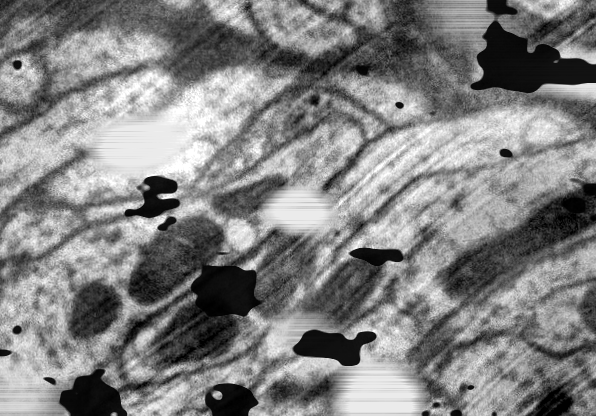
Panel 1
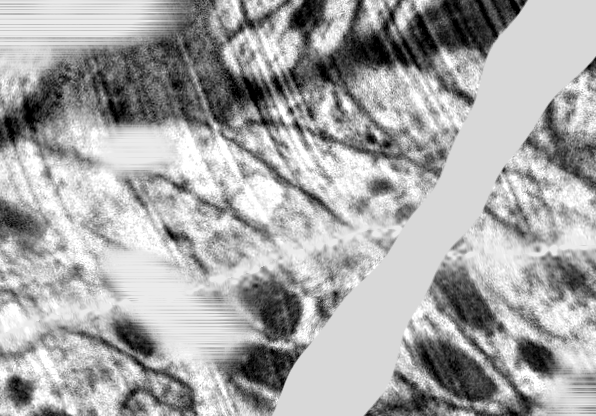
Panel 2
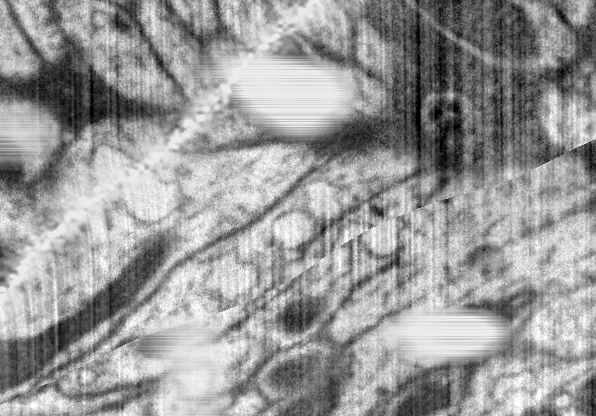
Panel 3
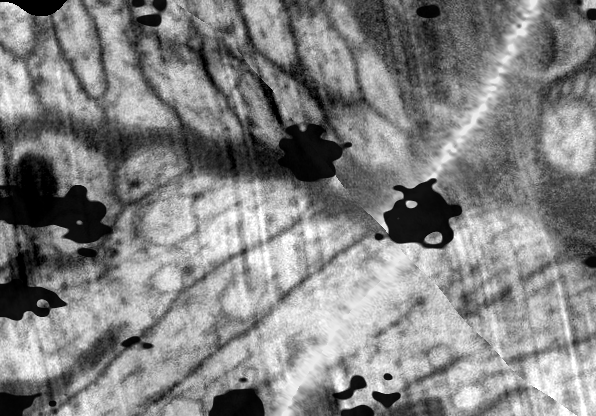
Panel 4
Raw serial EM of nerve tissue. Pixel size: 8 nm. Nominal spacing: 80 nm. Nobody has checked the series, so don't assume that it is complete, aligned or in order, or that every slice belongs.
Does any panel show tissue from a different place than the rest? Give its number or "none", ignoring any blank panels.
none

